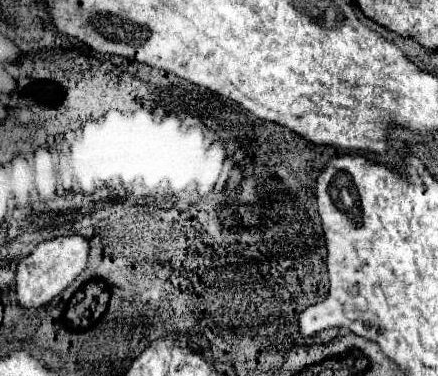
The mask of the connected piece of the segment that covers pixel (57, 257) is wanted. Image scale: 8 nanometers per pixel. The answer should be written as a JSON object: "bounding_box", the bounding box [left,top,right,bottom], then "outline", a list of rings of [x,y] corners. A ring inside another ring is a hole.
{"bounding_box":[16,235,88,309],"outline":[[[80,235],[70,237],[54,237],[42,241],[28,257],[18,263],[16,269],[16,299],[22,309],[38,309],[50,303],[56,295],[60,295],[86,267],[88,259],[88,241]]]}

